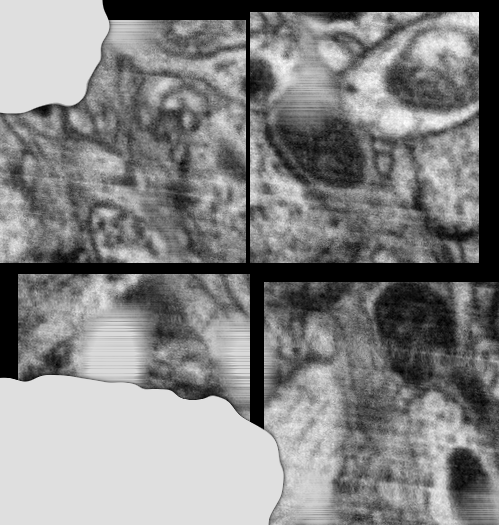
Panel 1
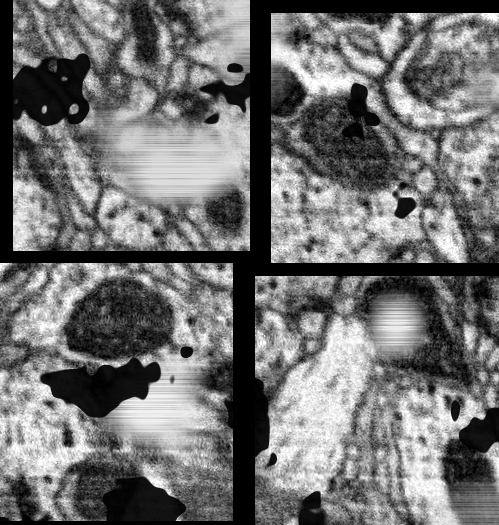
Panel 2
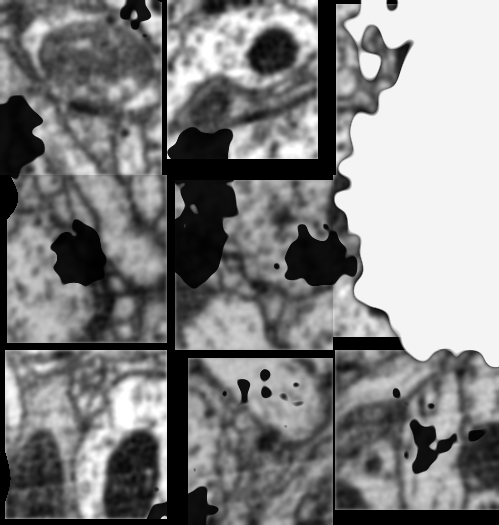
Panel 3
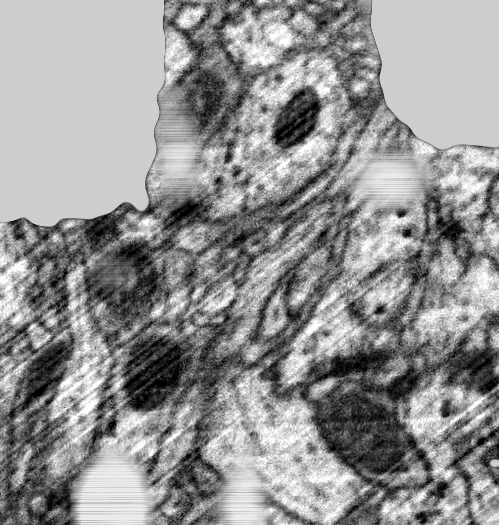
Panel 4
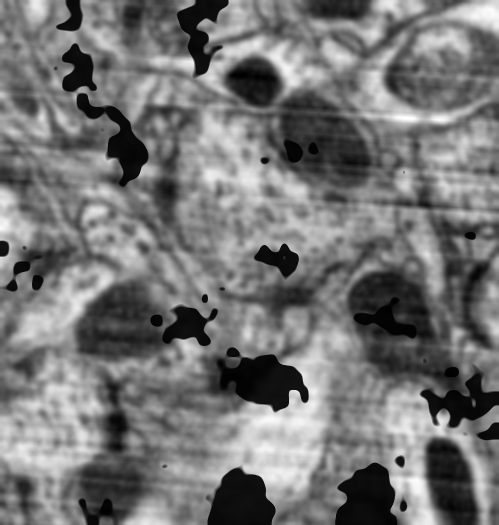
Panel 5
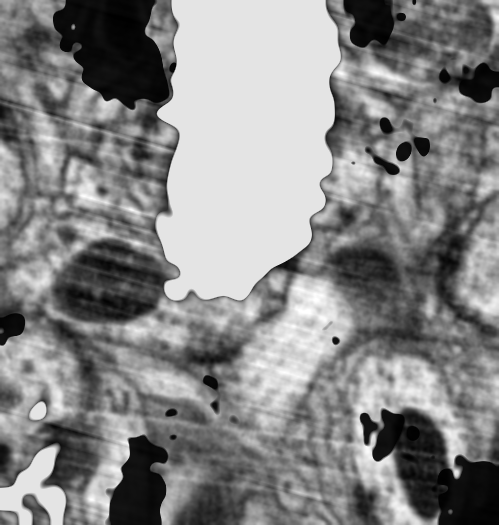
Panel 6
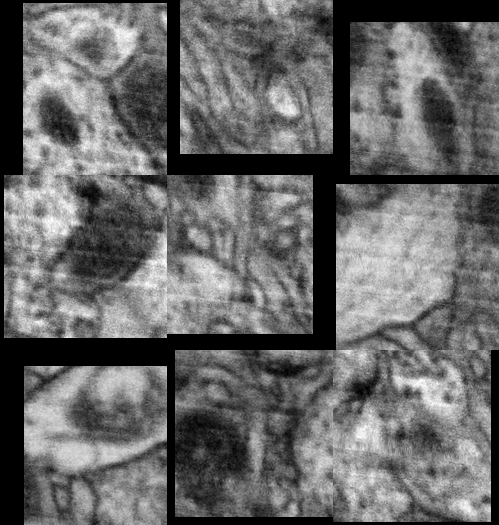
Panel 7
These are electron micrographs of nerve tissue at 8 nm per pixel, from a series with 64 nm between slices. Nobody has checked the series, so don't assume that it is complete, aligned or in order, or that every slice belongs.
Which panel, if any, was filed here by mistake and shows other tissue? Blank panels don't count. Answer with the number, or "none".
none

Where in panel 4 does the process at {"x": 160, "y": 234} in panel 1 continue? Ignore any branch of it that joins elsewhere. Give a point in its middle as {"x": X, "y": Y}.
{"x": 389, "y": 226}

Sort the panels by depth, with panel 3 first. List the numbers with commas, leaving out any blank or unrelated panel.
3, 6, 2, 5, 1, 7, 4

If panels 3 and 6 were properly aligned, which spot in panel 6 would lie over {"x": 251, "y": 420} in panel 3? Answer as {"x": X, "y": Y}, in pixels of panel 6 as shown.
{"x": 315, "y": 388}

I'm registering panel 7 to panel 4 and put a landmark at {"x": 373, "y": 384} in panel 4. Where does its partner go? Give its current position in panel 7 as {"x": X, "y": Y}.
{"x": 113, "y": 189}

